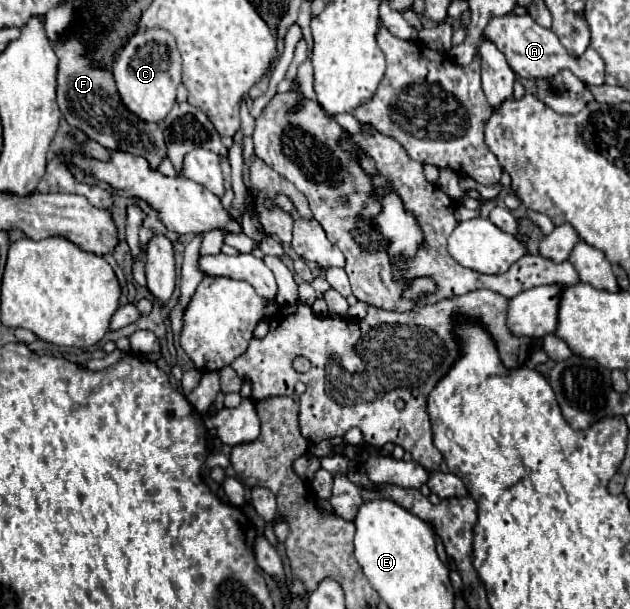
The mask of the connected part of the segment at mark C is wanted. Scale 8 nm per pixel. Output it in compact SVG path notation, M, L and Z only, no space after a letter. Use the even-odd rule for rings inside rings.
M160 28L136 32L120 50L112 64L114 80L126 108L146 122L162 122L176 102L176 88L180 86L182 58L176 40L170 32Z

